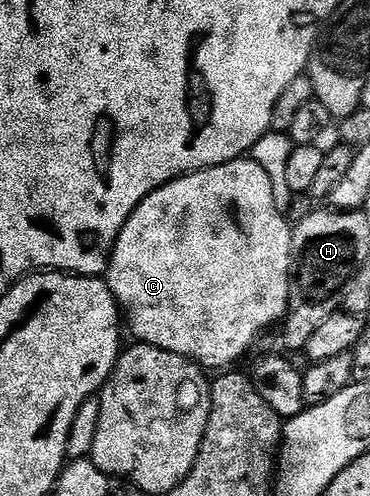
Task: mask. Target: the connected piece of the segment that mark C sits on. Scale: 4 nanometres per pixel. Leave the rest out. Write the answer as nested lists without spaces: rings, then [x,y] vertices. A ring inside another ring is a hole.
[[[238,159],[204,169],[198,173],[189,173],[185,177],[176,177],[163,187],[159,187],[127,219],[123,231],[113,245],[113,256],[109,259],[107,284],[117,301],[120,312],[127,322],[127,329],[134,333],[136,340],[143,345],[154,345],[163,351],[183,355],[188,361],[196,361],[202,370],[217,369],[225,371],[233,365],[273,324],[284,322],[289,312],[289,279],[293,268],[293,229],[290,218],[275,207],[275,191],[271,191],[271,179],[259,163],[252,159]]]

